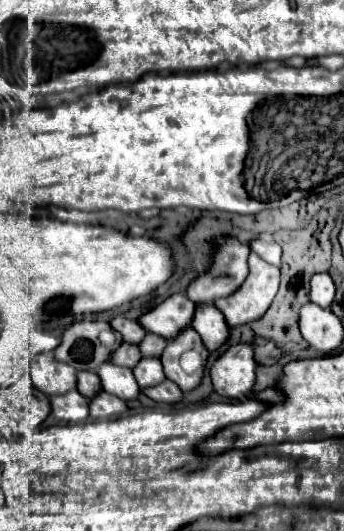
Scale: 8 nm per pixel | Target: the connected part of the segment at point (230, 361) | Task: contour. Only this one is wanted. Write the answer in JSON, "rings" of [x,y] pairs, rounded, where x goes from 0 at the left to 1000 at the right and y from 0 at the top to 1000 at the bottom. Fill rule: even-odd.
{"rings":[[[672,650],[613,691],[619,733],[666,751],[718,748],[741,721],[741,691],[735,650]]]}

